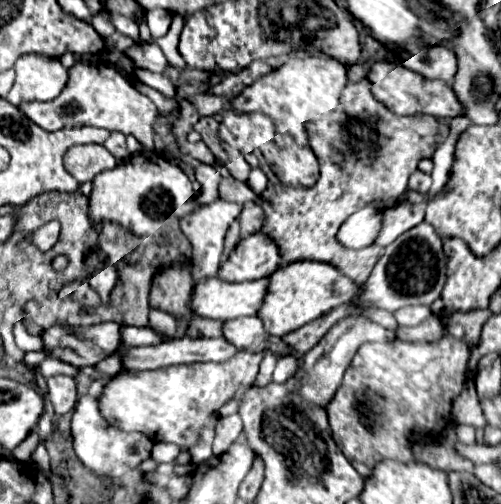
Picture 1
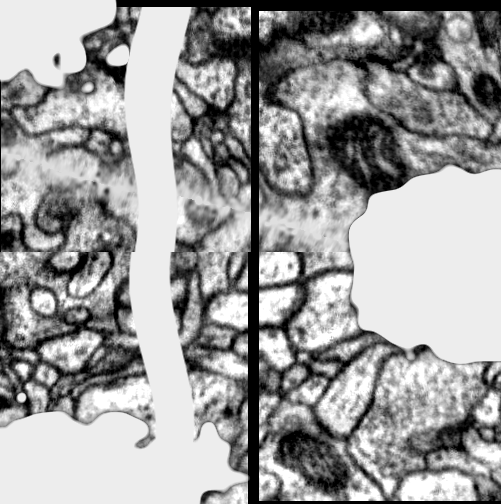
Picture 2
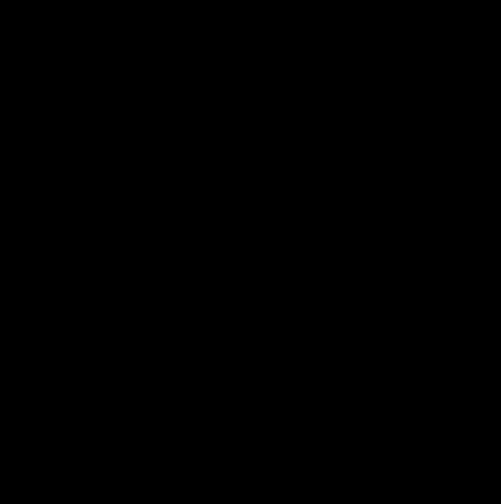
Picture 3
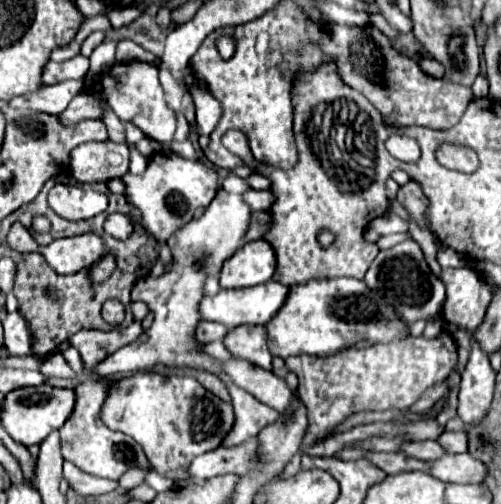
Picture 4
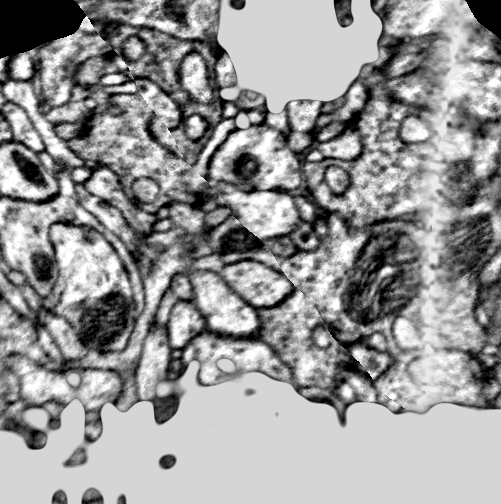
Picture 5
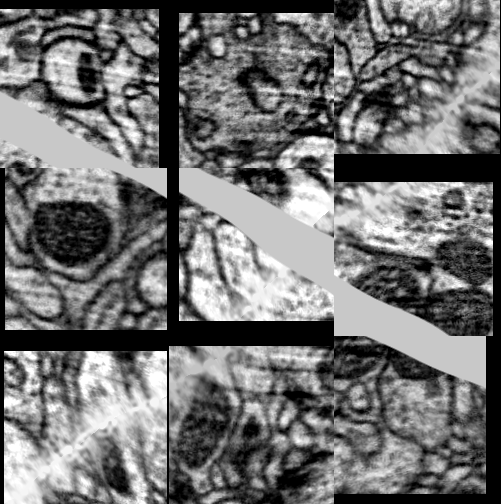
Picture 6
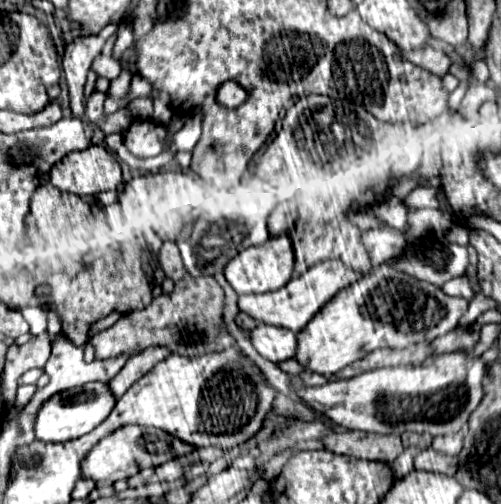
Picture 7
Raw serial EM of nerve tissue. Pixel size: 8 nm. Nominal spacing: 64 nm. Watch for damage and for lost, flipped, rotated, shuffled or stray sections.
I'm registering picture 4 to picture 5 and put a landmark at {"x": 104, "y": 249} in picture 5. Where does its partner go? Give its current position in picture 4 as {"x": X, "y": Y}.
{"x": 146, "y": 384}

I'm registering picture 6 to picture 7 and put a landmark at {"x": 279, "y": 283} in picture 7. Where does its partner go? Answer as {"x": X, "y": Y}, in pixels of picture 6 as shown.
{"x": 227, "y": 285}

